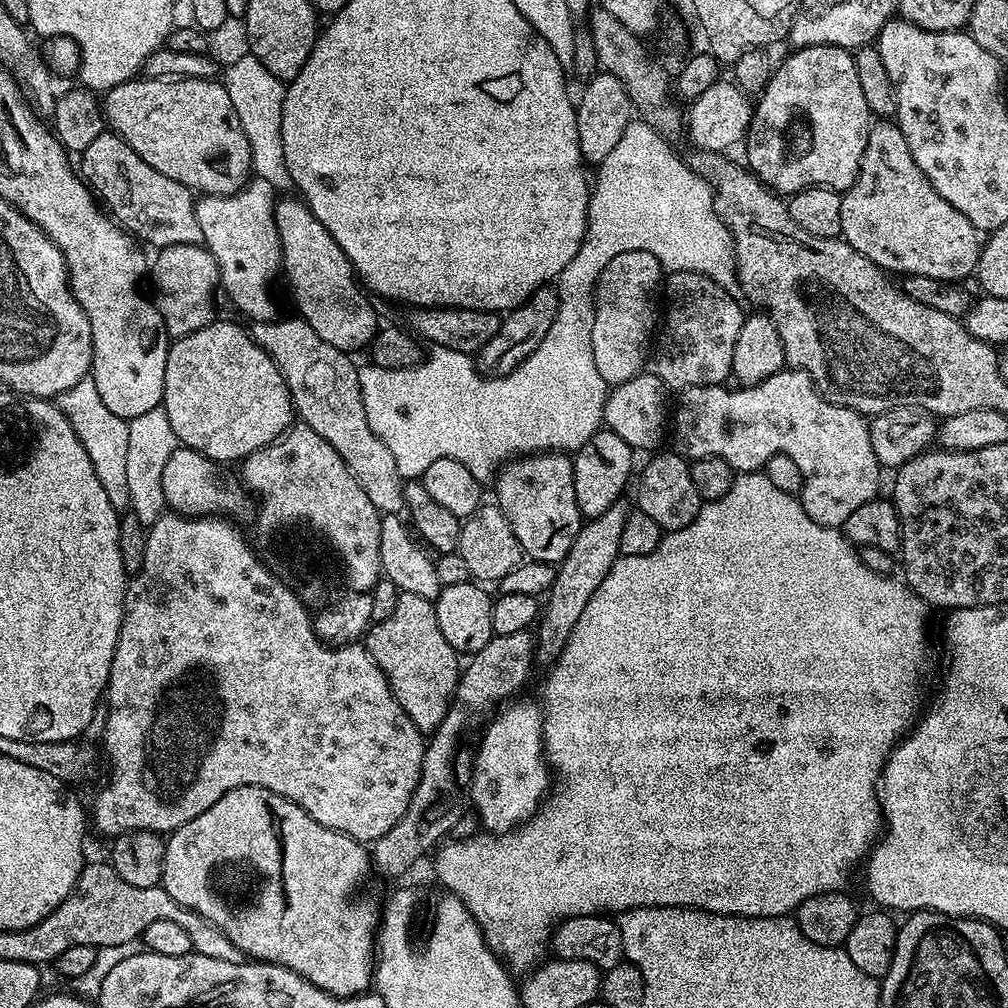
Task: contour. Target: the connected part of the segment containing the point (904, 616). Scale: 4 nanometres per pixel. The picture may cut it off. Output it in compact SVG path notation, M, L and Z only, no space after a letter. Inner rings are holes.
M763 471L739 473L733 479L730 490L722 494L722 498L707 501L694 518L694 522L690 522L690 526L682 530L664 532L658 546L650 554L620 555L614 562L614 566L610 566L610 574L602 578L602 586L598 586L590 602L586 602L586 610L582 610L582 618L578 618L578 626L574 626L566 646L560 652L560 657L551 665L552 673L549 674L548 685L544 688L544 708L542 707L544 758L553 773L560 772L560 777L557 780L555 777L551 785L550 795L530 819L516 825L510 832L472 836L461 844L445 843L439 849L441 852L436 860L436 872L440 875L441 882L448 887L447 891L451 895L463 902L466 910L475 918L476 925L484 933L484 940L489 948L500 957L501 961L506 962L507 967L512 970L524 967L527 969L535 965L541 959L539 956L543 954L545 945L551 941L556 925L562 920L569 920L571 916L619 914L630 908L699 908L701 912L716 912L720 916L788 916L795 913L797 906L806 902L806 898L814 894L841 891L845 887L843 884L847 882L848 875L852 872L852 867L859 860L861 863L867 857L881 835L882 813L878 795L880 771L888 761L888 755L892 749L913 727L917 719L916 707L919 706L920 700L916 697L916 687L920 684L920 667L928 656L928 632L924 627L928 624L929 605L925 604L921 596L913 594L907 584L899 579L896 579L897 581L892 579L896 578L891 575L874 574L874 570L862 566L859 551L840 528L827 528L814 522L814 518L806 514L804 505L799 499L778 490L778 486L774 486L774 482L770 482L770 478L765 476Z

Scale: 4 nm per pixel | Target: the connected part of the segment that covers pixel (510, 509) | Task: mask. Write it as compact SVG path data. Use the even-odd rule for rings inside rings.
M549 450L530 456L521 456L500 469L495 477L495 503L506 514L510 522L510 530L514 530L514 538L518 538L521 553L529 560L540 560L543 564L559 565L566 558L570 546L574 546L574 538L580 532L582 517L578 510L578 502L574 498L574 474L572 473L573 457L560 450Z

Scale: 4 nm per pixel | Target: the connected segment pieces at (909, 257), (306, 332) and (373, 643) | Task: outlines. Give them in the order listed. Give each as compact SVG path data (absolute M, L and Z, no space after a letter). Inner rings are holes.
M888 118L877 119L869 127L856 181L842 195L842 239L858 250L858 254L870 258L889 273L900 272L953 282L964 282L968 275L971 277L975 273L982 247L977 228L969 222L966 214L954 210L954 206L950 206L950 202L934 190L926 174L922 174L918 162L914 162L914 154L910 154L910 146L899 123Z
M299 318L261 320L251 325L250 335L259 348L271 354L278 370L284 375L295 415L310 426L314 434L322 434L322 438L338 450L350 474L354 474L362 490L366 490L366 498L370 498L382 514L403 513L405 481L398 474L394 454L386 450L382 438L378 438L366 422L360 374L357 365L352 365L353 357L322 342L310 325Z
M401 592L398 598L398 606L394 606L394 614L390 618L375 621L366 633L366 647L374 662L382 670L382 674L388 680L390 690L394 698L402 706L402 710L414 722L414 726L422 734L431 734L442 722L456 694L456 683L460 680L462 671L458 654L446 642L442 630L438 630L438 618L436 617L435 603L426 598L418 598L418 594L406 594Z

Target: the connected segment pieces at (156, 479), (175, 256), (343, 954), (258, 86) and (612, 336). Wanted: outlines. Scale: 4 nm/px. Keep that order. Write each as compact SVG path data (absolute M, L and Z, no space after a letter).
M160 406L135 413L128 420L128 433L130 439L126 446L126 486L130 490L130 512L139 518L141 524L151 526L166 512L163 474L166 464L176 453L178 441L170 426L170 418L166 418L164 409Z
M175 244L174 246L166 246L165 248L159 249L155 253L156 255L156 265L151 265L150 268L150 280L152 276L152 280L156 283L156 296L154 295L154 303L156 309L158 310L158 314L162 318L162 322L164 323L164 329L168 331L169 337L179 338L181 336L189 336L190 334L194 334L198 330L202 330L208 324L213 323L214 315L212 316L212 295L215 294L216 288L218 292L218 285L220 284L220 271L218 270L218 266L216 265L216 259L212 257L211 252L208 251L207 248L201 246L200 244Z
M242 786L222 794L222 798L218 798L218 802L210 806L210 810L198 814L198 818L190 818L190 822L175 828L167 837L164 845L162 886L170 894L170 898L174 898L174 902L194 910L212 923L219 932L226 934L226 938L230 938L230 942L234 942L234 946L244 953L245 957L266 964L280 964L283 968L297 972L299 976L332 996L357 996L369 991L374 980L374 933L378 928L378 912L364 900L360 902L350 900L354 888L367 876L368 868L370 872L370 852L361 841L333 828L322 826L297 804L270 790L258 786Z
M252 53L244 55L238 62L228 66L222 83L230 95L230 102L242 122L243 132L251 146L252 169L257 179L264 180L277 190L290 188L292 175L286 166L282 145L282 106L285 104L285 83L270 74Z
M630 250L626 254L618 254L618 258L613 258L610 266L602 270L600 281L596 283L594 297L596 313L592 345L598 374L602 374L602 378L610 386L625 384L630 378L645 371L648 343L651 340L653 343L654 333L658 328L656 308L652 305L652 292L659 293L661 288L660 263L654 254L646 250Z

